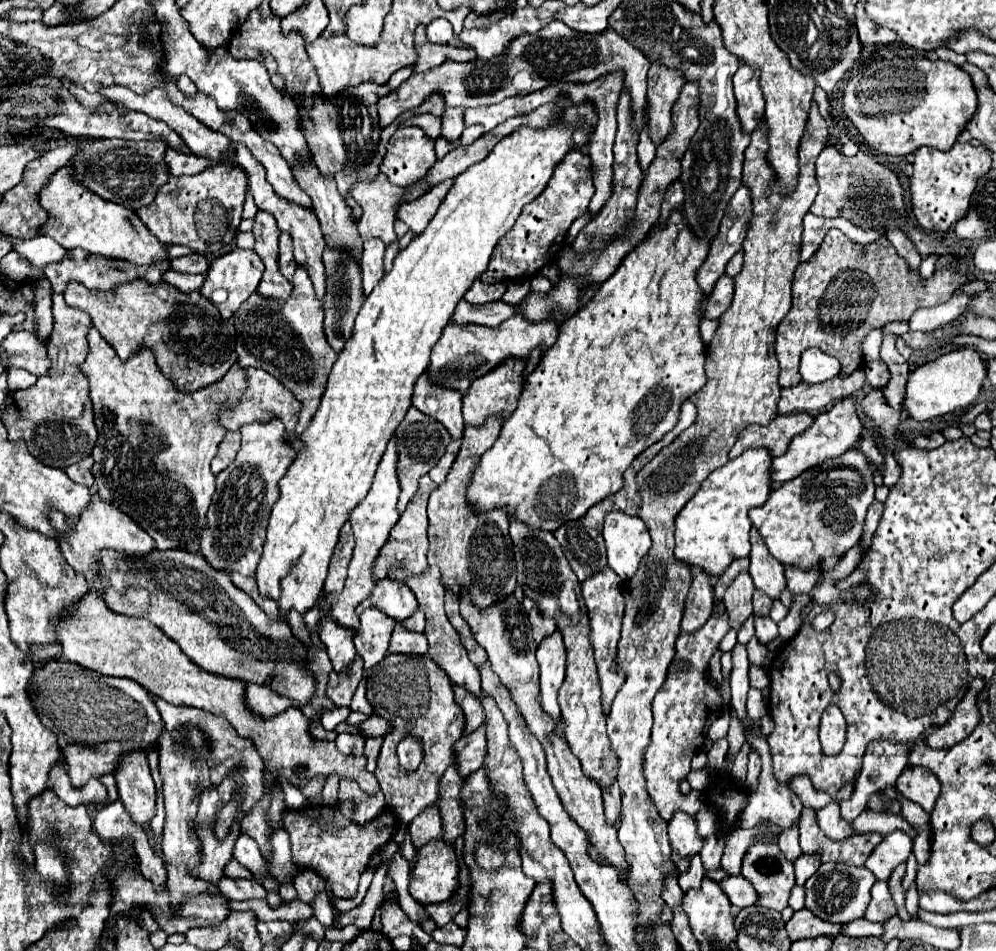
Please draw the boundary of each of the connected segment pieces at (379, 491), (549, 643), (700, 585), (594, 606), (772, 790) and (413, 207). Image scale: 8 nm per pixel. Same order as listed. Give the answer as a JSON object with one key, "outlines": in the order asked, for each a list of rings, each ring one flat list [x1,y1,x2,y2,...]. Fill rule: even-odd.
{"outlines":[[[392,438,388,442,388,448,384,452,380,464,378,464,378,470,376,470,376,476,374,476,374,482,372,482,372,488,370,488,368,496,350,514,350,524,352,524,352,530,354,530,354,536,356,536,354,556,352,556,350,568,348,568,348,576,346,576,346,582,344,582,344,590,340,594,332,594,332,596,326,598,332,620,338,622,340,626,348,628,348,630,356,630,358,624,360,624,358,614,354,610,356,610,356,606,362,600,366,600,370,596,370,592,372,592,372,588,376,584,372,580,372,564,374,564,374,558,378,556,380,548,386,544,386,540,390,536,390,530,392,530,392,526,398,520,396,500,398,500,398,494,400,494,400,484,398,484,398,476,396,476,396,466,398,466,396,438]],[[556,630,552,636,544,638,544,642,538,646,536,652,538,664,540,664,540,698,542,708,552,718,560,718,560,706,556,700,558,688,564,682,566,672,566,648,562,642,560,630]],[[704,572,694,574,694,580,690,584,688,596,686,596,686,606,680,622,682,632,692,632,704,626,704,622,710,618,714,606,714,588,710,582,710,576]],[[604,568,602,572,594,574,582,584,582,598,588,610,590,618,590,642,594,648,594,658,596,658,596,668,600,676,600,688,602,688,602,708,604,714,608,714,612,700,616,698,616,692,624,684,624,670,618,668,618,658,616,658,616,648,620,640,620,624,624,616,624,598,620,590,620,578,614,574,610,568]],[[746,724,746,740,750,742,750,746,754,750,760,752,760,758,762,758,762,774,760,774,760,782,758,782,758,788,756,792,750,796,750,802,746,806,746,810,742,812,740,816,740,828,752,828,760,822,774,822,778,824,780,828,792,828,794,824,798,824,798,818,800,818,800,812,802,812,802,802,800,798,784,784,780,784,774,774,772,774,772,760,770,760,770,748,768,748,768,742,764,738,758,738,754,736,754,724,748,726]],[[444,180,444,182,436,184,434,188,430,188,418,200,412,200,412,202,406,202,406,204,400,206,398,218,410,226,414,236,418,236,418,234,422,234,426,230,426,226,434,218,438,206,446,198,446,194,452,188,452,184,454,184,454,180]]]}

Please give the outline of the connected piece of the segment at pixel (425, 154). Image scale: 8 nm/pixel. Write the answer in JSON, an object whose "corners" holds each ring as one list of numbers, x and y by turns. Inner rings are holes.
{"corners":[[408,126,392,134,380,172,384,172,392,184,408,186,424,178,434,162,434,140,422,128]]}

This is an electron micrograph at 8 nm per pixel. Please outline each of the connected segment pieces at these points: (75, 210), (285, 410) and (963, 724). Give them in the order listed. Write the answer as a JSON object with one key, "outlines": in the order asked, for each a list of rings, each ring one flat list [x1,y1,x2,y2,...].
{"outlines":[[[68,166,64,170,58,170,48,186,40,192,40,204,50,214,50,220,44,224,42,234,50,234,62,248,82,248,86,252,96,252,146,266,168,260,168,244,162,244,156,236,152,236,130,208,106,202,80,186,80,182,70,176]],[[246,368,246,378,248,378,248,388,246,392,240,396,240,402,232,408,232,410,222,410,220,412,220,426,224,426,226,430,238,430,244,424,252,424,252,422,268,422,272,418,280,418,280,422,286,426,286,432,292,432,296,422,298,422,298,414,300,414,300,402,290,394,290,390,276,380,272,374,258,370,258,368]],[[968,688,962,702,956,706,952,718,948,720,948,724,930,730,930,734,926,736,928,746,932,746,933,749,950,748,962,742,966,736,970,736,974,728,980,724,976,698,978,698,978,690]]]}

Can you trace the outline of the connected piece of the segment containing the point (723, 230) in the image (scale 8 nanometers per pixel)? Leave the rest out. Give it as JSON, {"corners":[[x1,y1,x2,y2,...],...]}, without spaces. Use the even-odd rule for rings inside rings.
{"corners":[[740,186,738,192,732,196,726,214,720,224,720,232,710,246,710,254,706,262,700,266,696,282,702,286,700,290,708,296,716,284,716,280,724,274,728,260,742,248,742,240,746,238,746,226,752,216,752,200,750,190]]}

